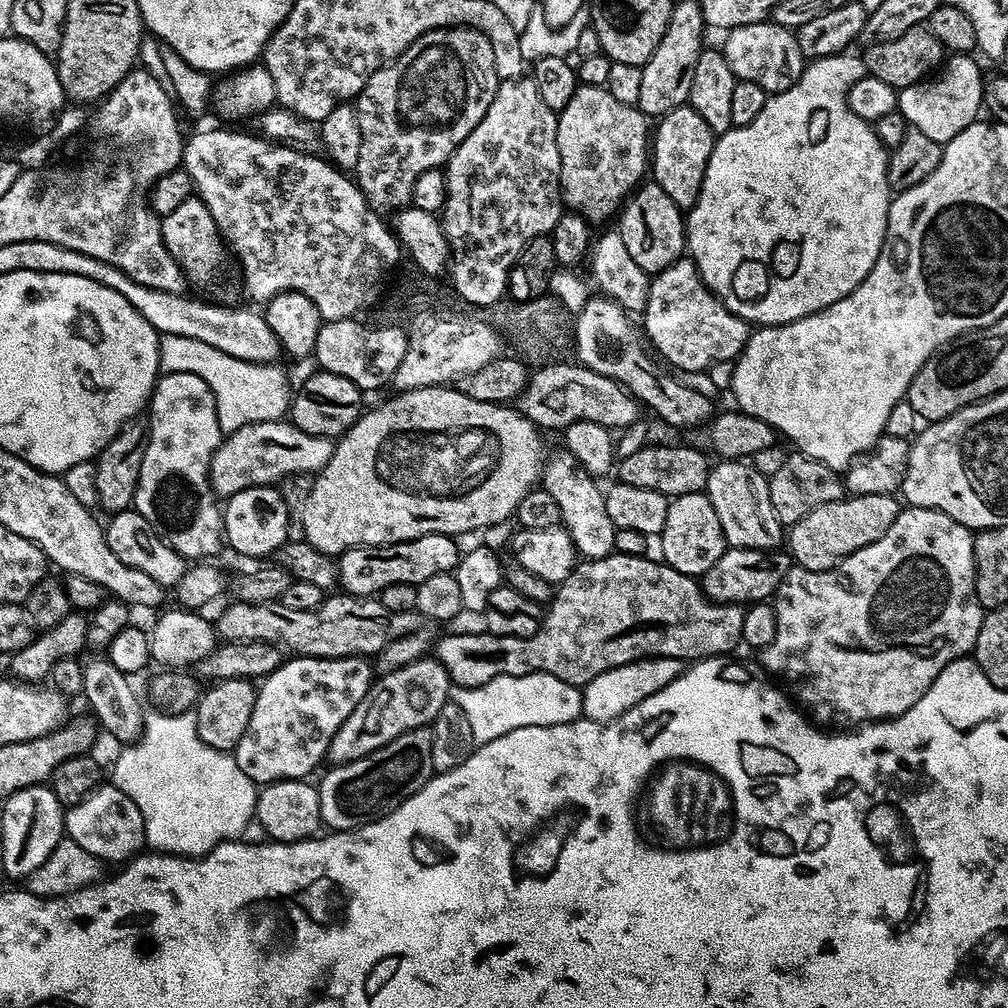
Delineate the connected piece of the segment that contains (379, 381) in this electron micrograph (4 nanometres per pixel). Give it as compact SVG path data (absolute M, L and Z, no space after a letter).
M359 319L324 320L318 330L318 342L314 360L319 367L330 374L338 374L342 378L350 378L362 390L380 388L391 381L394 370L402 362L402 354L406 354L408 336L403 327L375 326L367 328L367 323Z

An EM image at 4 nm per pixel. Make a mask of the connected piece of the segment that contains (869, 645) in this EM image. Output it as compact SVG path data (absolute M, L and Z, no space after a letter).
M904 506L901 507L898 518L894 518L894 526L890 526L890 530L886 530L886 534L878 538L878 542L870 546L862 546L862 550L847 556L837 568L815 572L799 566L792 567L776 588L774 607L778 618L778 630L774 633L774 642L770 642L770 646L766 646L759 653L759 663L764 671L773 677L779 680L780 676L779 683L787 689L791 699L813 721L821 725L859 726L873 720L893 720L895 716L902 715L906 710L910 710L910 706L914 706L914 702L918 702L918 698L922 698L922 694L926 694L934 678L942 674L942 670L951 660L967 657L975 649L978 630L982 630L986 609L981 606L976 597L973 535L973 529L954 522L950 514L942 514L933 508Z

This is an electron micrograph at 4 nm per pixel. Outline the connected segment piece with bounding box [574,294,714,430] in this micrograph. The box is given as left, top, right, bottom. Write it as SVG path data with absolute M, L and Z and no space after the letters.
M593 295L574 316L575 359L584 367L618 381L647 411L649 408L658 419L665 420L672 428L695 430L711 420L714 415L714 400L698 394L698 390L688 388L679 375L661 367L650 355L637 325L636 328L632 325L632 320L633 317L622 306L618 306L607 296Z

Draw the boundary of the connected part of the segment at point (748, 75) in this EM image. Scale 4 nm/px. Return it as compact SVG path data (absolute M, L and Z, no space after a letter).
M771 19L759 20L746 26L727 29L728 36L722 43L722 51L730 70L734 70L737 80L758 82L762 90L769 94L787 92L804 75L806 58L798 46L795 31L786 26L778 26Z

